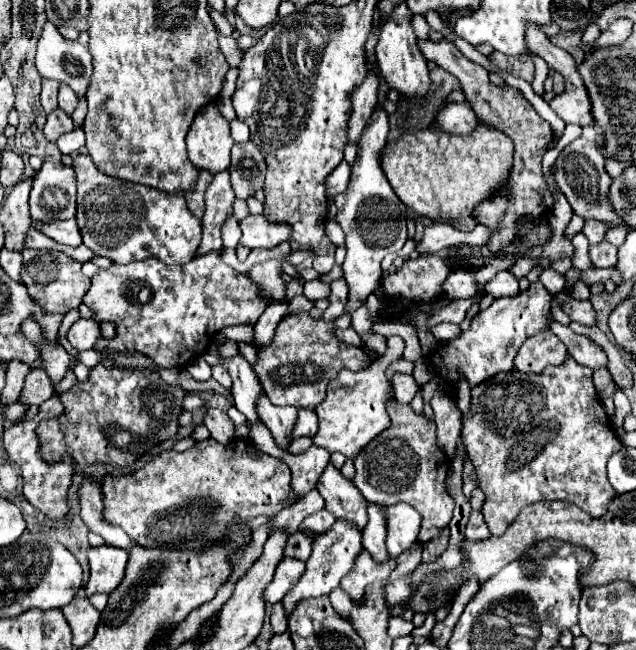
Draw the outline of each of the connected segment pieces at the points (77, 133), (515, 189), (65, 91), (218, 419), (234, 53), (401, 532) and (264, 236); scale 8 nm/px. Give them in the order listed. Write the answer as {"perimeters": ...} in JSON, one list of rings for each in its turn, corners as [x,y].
{"perimeters":[[[[74,128],[72,132],[60,136],[56,140],[56,144],[58,144],[62,154],[72,154],[72,152],[76,152],[76,150],[80,150],[84,146],[84,130],[82,128]]],[[[418,40],[418,44],[420,44],[420,50],[426,56],[426,60],[436,62],[438,66],[442,66],[444,70],[448,70],[450,74],[454,74],[460,80],[462,92],[466,94],[466,100],[470,102],[476,116],[482,122],[492,124],[496,130],[508,134],[514,142],[514,162],[512,162],[504,188],[496,190],[488,200],[480,202],[472,212],[472,218],[476,220],[476,224],[482,224],[490,230],[490,240],[486,244],[486,248],[488,248],[486,258],[494,258],[498,252],[502,252],[508,244],[512,244],[518,238],[520,222],[530,224],[534,218],[542,218],[544,212],[550,210],[554,204],[552,192],[550,192],[544,172],[542,172],[542,156],[546,154],[548,144],[554,138],[550,124],[532,108],[532,104],[524,98],[524,94],[520,90],[516,90],[512,86],[494,86],[488,80],[488,70],[482,68],[480,64],[474,64],[468,58],[464,58],[452,42]]],[[[60,84],[58,106],[60,106],[64,112],[72,114],[72,112],[74,112],[74,108],[76,108],[76,104],[78,104],[78,96],[72,92],[72,88],[70,88],[68,84]]],[[[210,408],[206,412],[204,424],[210,430],[210,436],[216,442],[220,442],[222,446],[228,446],[232,442],[232,438],[234,438],[234,424],[232,424],[232,420],[228,418],[226,412],[216,410],[216,408]]],[[[219,36],[218,43],[222,54],[226,56],[226,60],[230,64],[230,68],[238,68],[240,60],[242,60],[242,50],[238,48],[236,40],[232,37]]],[[[394,504],[386,510],[386,550],[392,558],[410,550],[420,530],[420,514],[408,504]]],[[[264,214],[246,216],[240,222],[242,240],[240,244],[246,248],[276,248],[282,242],[288,242],[292,236],[292,226],[286,222],[270,222]]]]}

